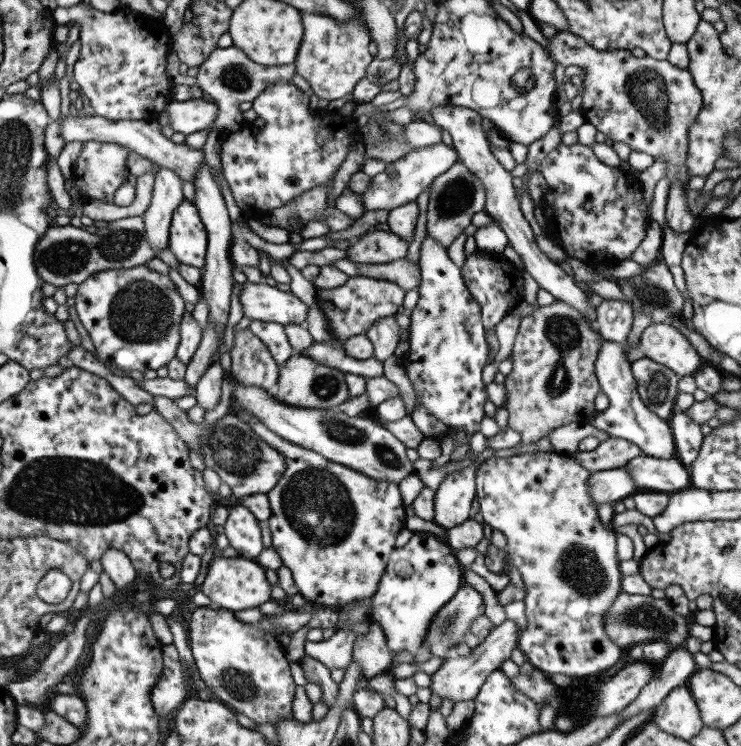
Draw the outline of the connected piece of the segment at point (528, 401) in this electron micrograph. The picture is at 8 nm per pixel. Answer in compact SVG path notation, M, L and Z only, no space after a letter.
M554 300L553 304L549 304L549 306L537 306L529 315L521 318L517 334L515 334L512 344L511 366L513 367L511 368L509 374L504 376L504 381L502 383L505 388L504 399L502 400L502 408L509 413L506 427L511 428L511 430L515 430L515 432L520 435L519 445L525 446L530 443L535 443L539 439L546 437L547 434L555 431L557 428L572 423L591 424L592 417L595 417L597 414L594 408L594 399L600 391L600 385L598 384L598 380L596 379L595 372L593 370L593 361L595 361L595 357L597 357L599 343L601 343L599 337L601 337L599 332L596 332L596 330L591 327L591 324L585 320L585 316L583 316L583 314L579 314L579 310L575 310L575 308L567 306L567 304L565 304L565 302L561 302L561 300Z

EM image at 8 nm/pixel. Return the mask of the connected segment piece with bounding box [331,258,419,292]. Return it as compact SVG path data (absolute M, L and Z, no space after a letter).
M342 258L331 261L331 265L347 274L348 277L361 275L367 278L387 280L399 285L405 292L419 288L419 258L416 261L399 258L387 264L355 263Z

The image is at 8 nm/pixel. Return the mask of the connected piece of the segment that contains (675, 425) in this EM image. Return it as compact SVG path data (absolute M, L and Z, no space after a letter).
M676 409L669 418L668 425L672 431L675 458L688 469L698 456L697 452L702 444L700 426Z

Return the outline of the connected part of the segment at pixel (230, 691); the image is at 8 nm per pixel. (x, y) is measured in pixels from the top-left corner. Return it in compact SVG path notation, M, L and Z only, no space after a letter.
M212 606L196 607L185 625L187 626L186 641L199 672L199 678L203 685L213 692L216 700L257 724L269 722L273 725L283 718L293 718L291 700L293 700L295 684L289 673L289 661L285 659L283 646L275 639L276 635L265 634L257 626L237 620L233 611Z

